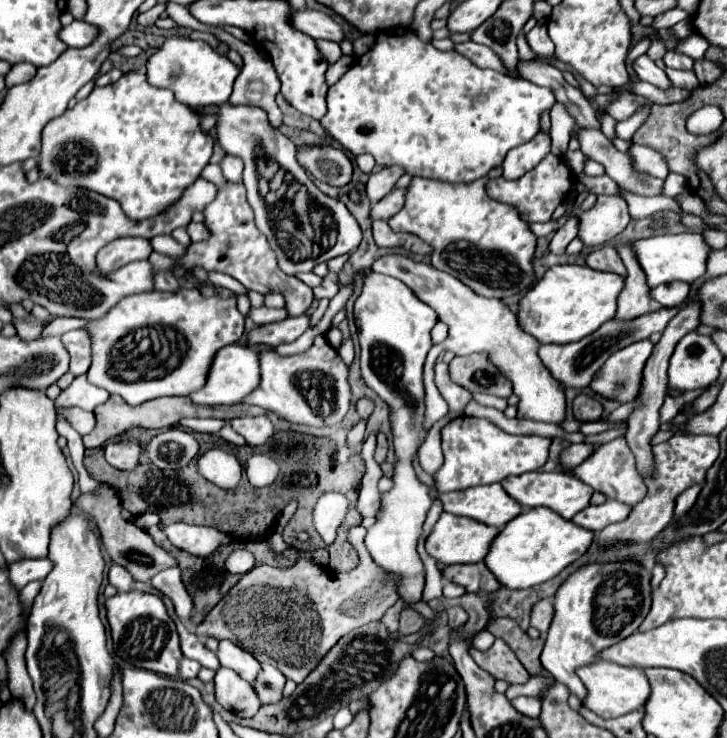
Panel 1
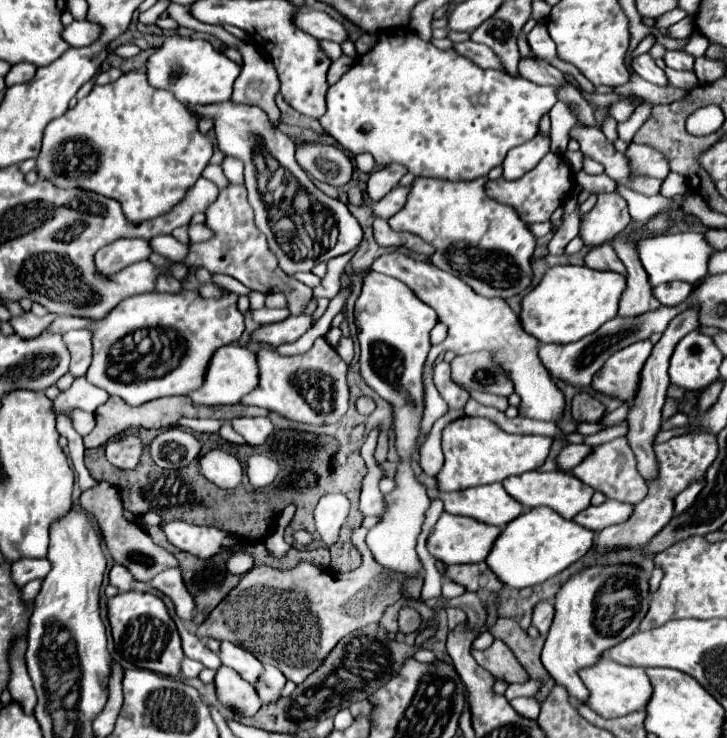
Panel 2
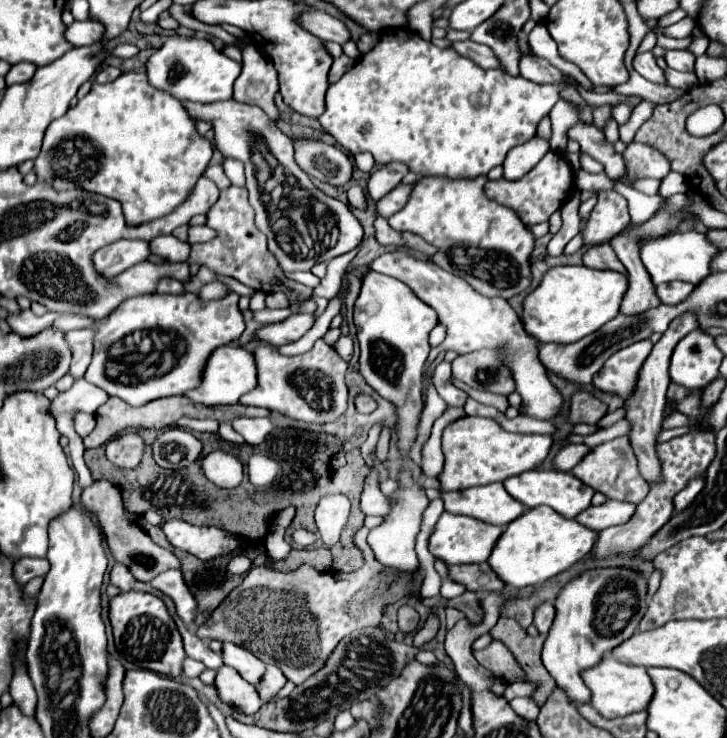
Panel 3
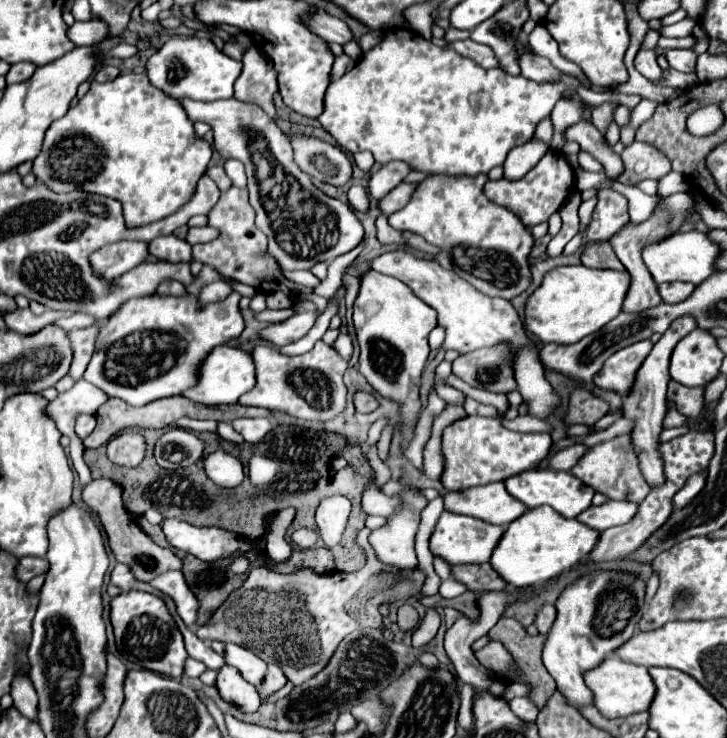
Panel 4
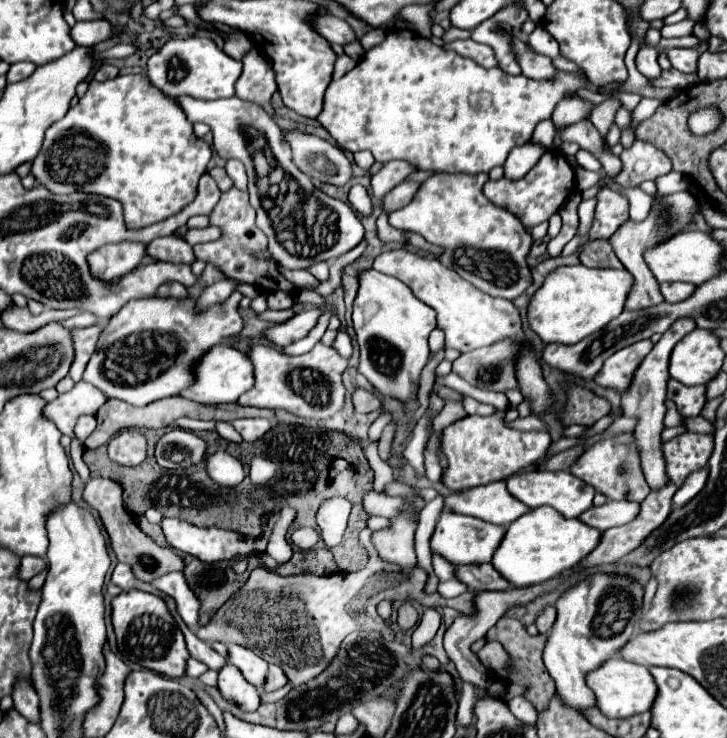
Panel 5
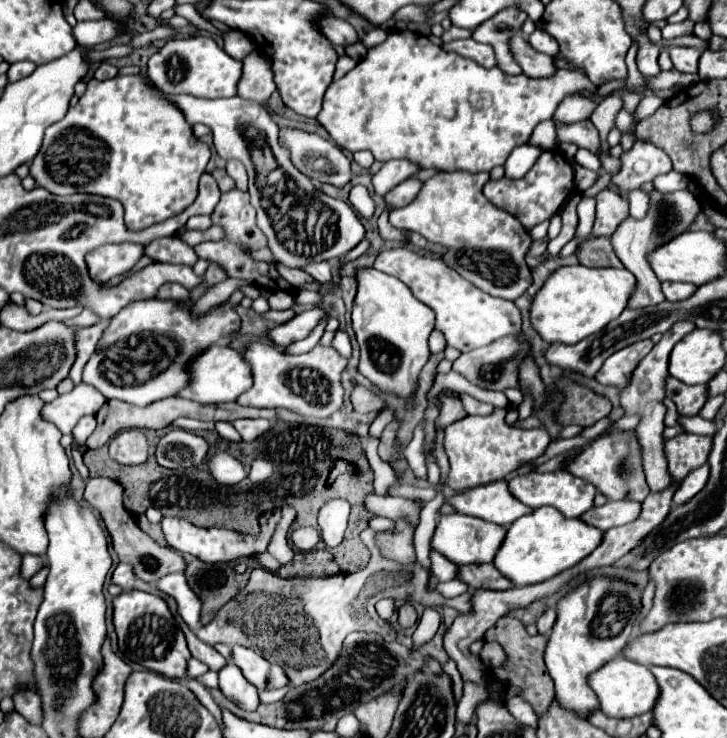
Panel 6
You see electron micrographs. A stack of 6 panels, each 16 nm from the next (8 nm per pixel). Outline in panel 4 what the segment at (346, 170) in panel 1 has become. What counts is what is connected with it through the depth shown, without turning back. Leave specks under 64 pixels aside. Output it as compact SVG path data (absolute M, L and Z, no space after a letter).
M290 136L290 142L294 148L294 162L300 164L308 176L332 186L344 186L352 178L352 164L338 146L306 136Z

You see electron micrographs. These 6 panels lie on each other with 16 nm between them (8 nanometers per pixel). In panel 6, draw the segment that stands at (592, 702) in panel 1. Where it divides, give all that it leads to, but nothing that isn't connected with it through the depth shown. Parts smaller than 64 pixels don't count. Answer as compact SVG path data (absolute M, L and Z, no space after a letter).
M622 656L608 660L608 664L598 668L596 672L592 672L588 676L588 686L596 692L600 710L610 718L632 718L636 714L650 712L658 698L658 684L656 684L652 672L648 670L648 666L630 662Z

